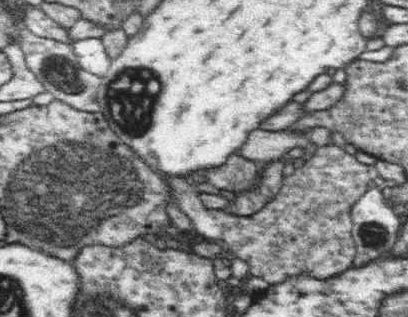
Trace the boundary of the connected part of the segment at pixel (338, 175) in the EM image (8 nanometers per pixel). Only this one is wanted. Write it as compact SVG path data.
M335 145L314 148L307 156L306 163L287 177L283 177L284 165L281 161L267 165L259 187L255 191L246 189L235 193L235 201L229 203L227 211L205 207L198 196L199 192L189 180L179 176L161 176L168 182L175 204L191 218L197 233L211 239L221 239L233 252L245 249L245 253L233 254L249 265L249 276L262 277L275 284L285 281L287 277L302 275L325 281L352 265L356 256L356 243L352 238L352 207L369 189L369 181L378 176L377 170L373 164L363 164Z

